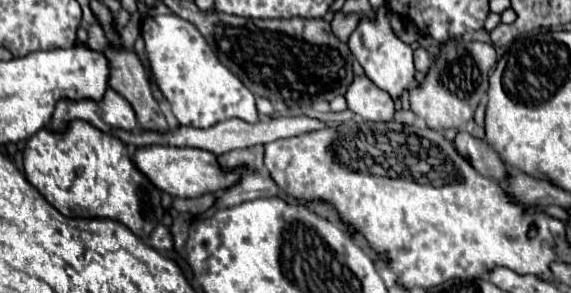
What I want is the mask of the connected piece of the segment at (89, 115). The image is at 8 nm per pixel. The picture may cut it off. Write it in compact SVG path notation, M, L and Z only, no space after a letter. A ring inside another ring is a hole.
M113 88L107 90L103 96L103 102L57 102L53 118L51 118L51 130L63 130L67 122L81 118L95 128L103 132L115 132L117 128L123 130L137 130L137 116L133 106Z

